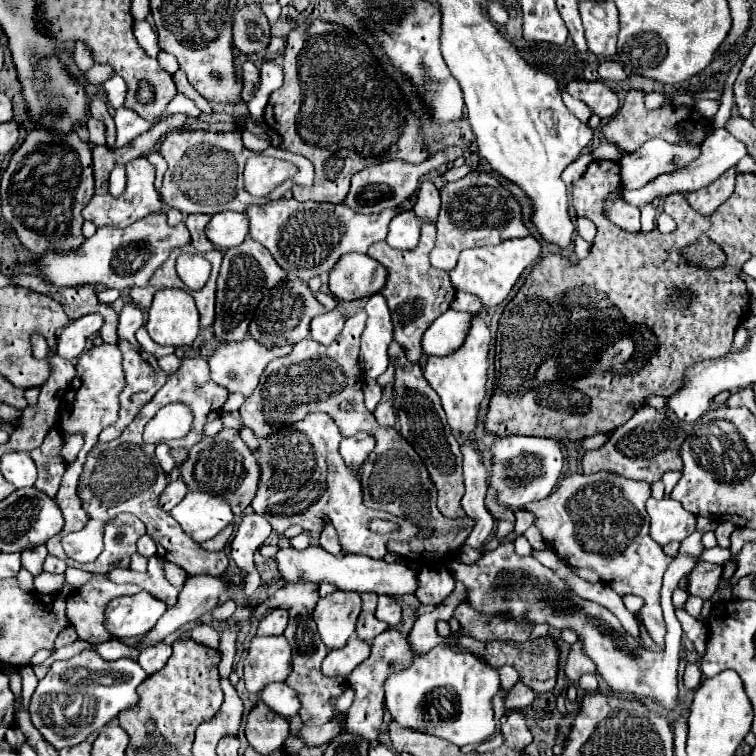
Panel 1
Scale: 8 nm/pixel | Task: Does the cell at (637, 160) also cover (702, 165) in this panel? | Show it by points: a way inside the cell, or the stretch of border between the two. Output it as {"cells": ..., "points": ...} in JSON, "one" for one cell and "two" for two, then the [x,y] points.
{"cells":"two","points":[[623,193],[643,187],[662,173],[676,172],[676,169],[685,167],[692,159],[698,157],[700,146]]}

